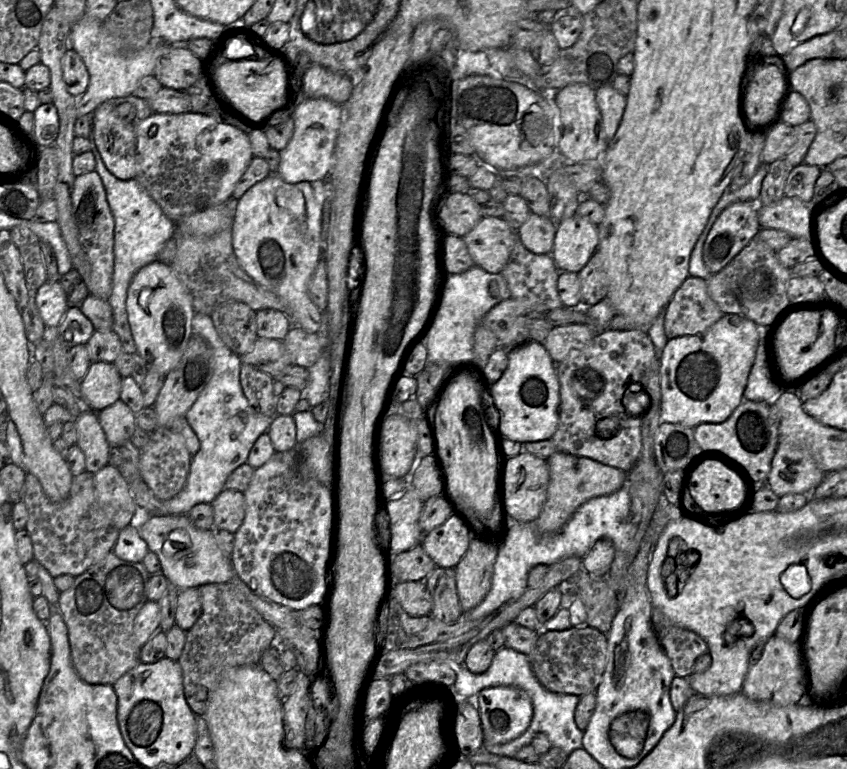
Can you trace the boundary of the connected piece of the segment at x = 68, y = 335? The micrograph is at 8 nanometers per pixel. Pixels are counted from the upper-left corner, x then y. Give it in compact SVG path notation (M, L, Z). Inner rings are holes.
M68 308L62 322L58 326L58 333L68 348L79 344L87 344L95 332L91 321L79 308Z

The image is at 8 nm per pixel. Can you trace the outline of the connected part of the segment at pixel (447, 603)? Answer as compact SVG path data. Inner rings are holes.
M435 567L426 577L425 583L433 597L430 616L444 623L454 623L462 617L455 568Z

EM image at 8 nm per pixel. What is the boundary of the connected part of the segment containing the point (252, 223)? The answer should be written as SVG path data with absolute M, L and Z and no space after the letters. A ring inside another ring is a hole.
M270 174L249 188L238 199L232 224L232 245L243 270L263 288L284 299L292 310L292 326L300 326L310 333L321 327L322 312L309 297L310 278L322 260L322 210L323 193L315 192L311 182L290 184L279 174Z

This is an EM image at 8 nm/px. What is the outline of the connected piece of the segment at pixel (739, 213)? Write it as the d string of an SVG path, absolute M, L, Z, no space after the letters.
M736 202L718 216L703 246L703 261L711 273L726 267L761 230L757 202Z

